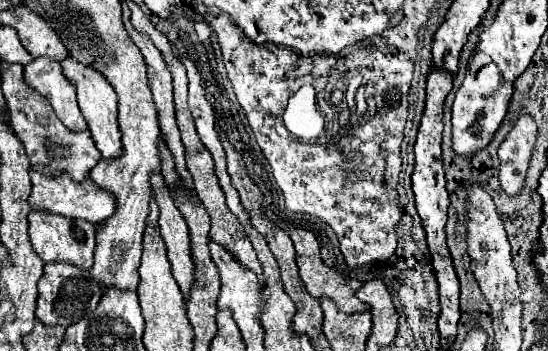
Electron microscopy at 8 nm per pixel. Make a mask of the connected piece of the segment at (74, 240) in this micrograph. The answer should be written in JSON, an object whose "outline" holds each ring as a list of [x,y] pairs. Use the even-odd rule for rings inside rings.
{"outline":[[[30,210],[28,214],[28,222],[30,222],[30,242],[32,248],[36,250],[36,254],[44,260],[44,262],[70,262],[76,264],[84,270],[88,270],[94,262],[92,262],[92,254],[94,254],[94,242],[96,242],[96,226],[78,218],[64,218],[60,214],[52,214],[48,210]]]}

